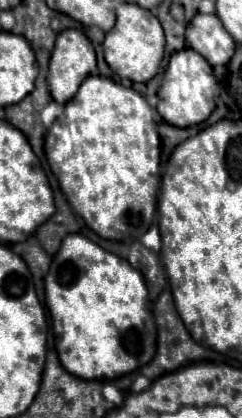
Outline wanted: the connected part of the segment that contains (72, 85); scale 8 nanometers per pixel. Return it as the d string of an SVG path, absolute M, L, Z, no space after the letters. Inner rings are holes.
M75 28L57 34L47 74L53 100L57 104L71 100L81 82L91 74L97 74L97 62L87 36Z

